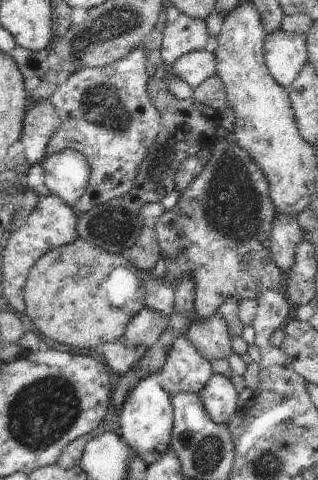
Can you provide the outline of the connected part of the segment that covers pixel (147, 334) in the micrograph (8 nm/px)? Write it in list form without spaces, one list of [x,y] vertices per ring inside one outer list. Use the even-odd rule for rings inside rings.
[[[145,306],[130,319],[123,337],[130,346],[146,345],[150,348],[158,341],[158,337],[165,333],[168,326],[169,321],[162,313]]]

